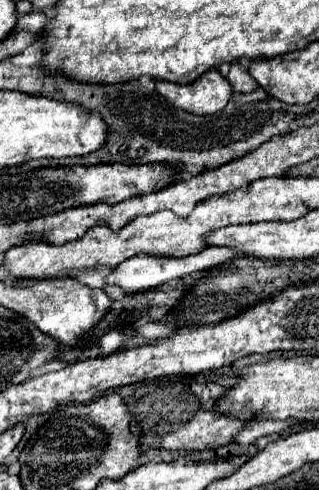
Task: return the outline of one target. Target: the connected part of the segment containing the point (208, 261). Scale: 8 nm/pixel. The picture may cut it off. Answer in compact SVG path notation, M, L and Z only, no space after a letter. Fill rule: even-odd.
M204 248L198 254L192 256L184 256L184 258L170 258L170 256L134 256L132 260L124 260L124 264L118 266L118 270L114 274L110 274L106 278L108 284L118 284L124 294L136 294L136 292L146 292L150 288L162 286L162 284L172 284L182 280L184 276L190 276L194 272L208 272L212 268L222 266L224 262L230 262L234 258L238 258L238 252L232 252L232 248Z

